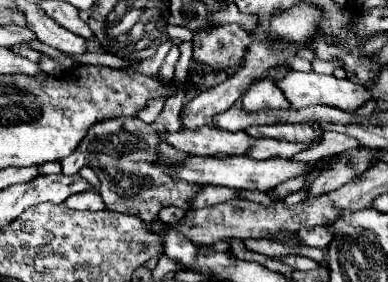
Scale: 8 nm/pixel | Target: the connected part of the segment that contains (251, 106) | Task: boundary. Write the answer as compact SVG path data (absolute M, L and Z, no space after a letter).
M271 76L253 82L247 88L247 92L241 96L241 102L247 112L257 112L257 110L265 110L265 108L287 110L291 106Z

